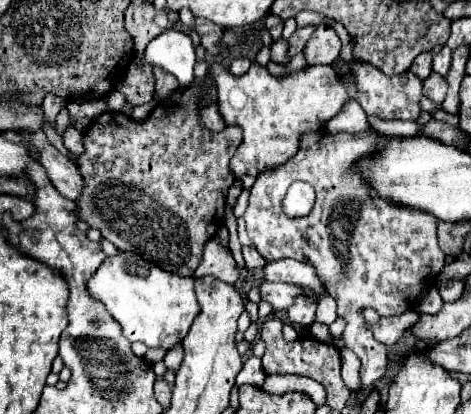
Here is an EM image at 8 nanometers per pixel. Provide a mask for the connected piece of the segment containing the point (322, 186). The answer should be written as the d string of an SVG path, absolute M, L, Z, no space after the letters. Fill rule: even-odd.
M302 134L300 150L288 164L258 176L242 216L252 244L266 262L292 258L316 268L316 274L326 284L326 292L338 304L338 316L348 322L342 340L362 362L362 390L384 376L388 356L386 346L376 342L372 332L364 328L360 310L374 308L380 316L396 316L410 310L420 292L434 286L446 264L446 256L438 248L434 216L392 206L378 198L362 176L350 170L358 156L374 152L374 148L376 140L372 134ZM296 180L308 182L316 190L314 208L304 218L288 218L280 210L288 186Z

